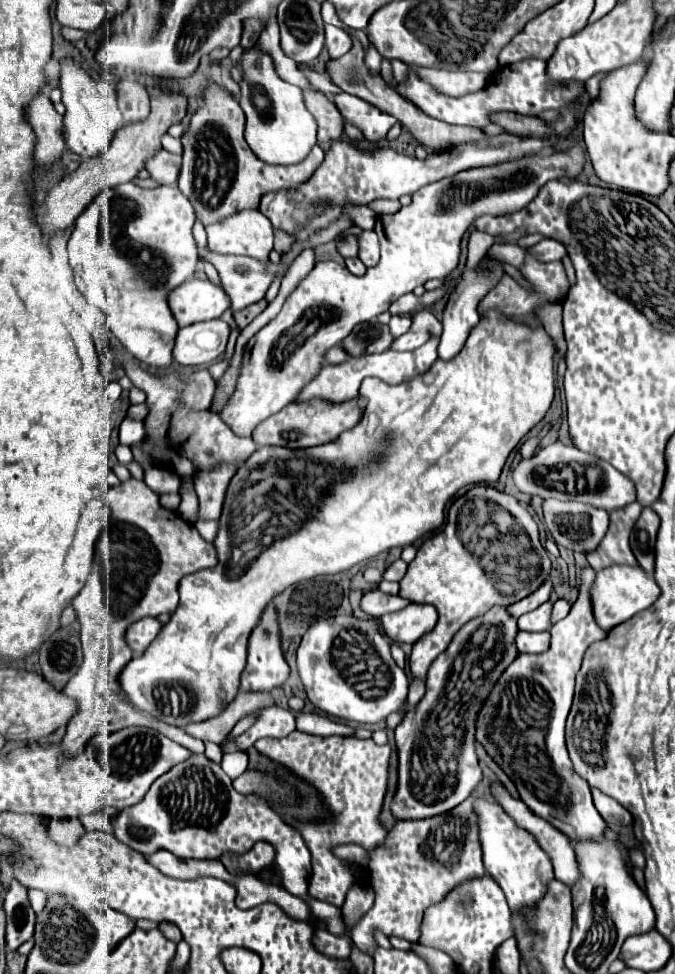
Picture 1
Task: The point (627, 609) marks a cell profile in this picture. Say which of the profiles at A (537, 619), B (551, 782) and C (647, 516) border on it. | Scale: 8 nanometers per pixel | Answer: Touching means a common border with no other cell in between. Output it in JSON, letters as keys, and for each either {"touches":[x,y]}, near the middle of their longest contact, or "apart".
{"A":"apart","B":{"touches":[592,606]},"C":{"touches":[644,570]}}

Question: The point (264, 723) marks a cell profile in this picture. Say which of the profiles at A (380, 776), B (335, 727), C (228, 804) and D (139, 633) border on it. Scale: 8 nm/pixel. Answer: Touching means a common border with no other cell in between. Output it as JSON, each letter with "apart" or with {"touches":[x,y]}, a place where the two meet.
{"A":{"touches":[274,738]},"B":{"touches":[295,721]},"C":"apart","D":"apart"}

